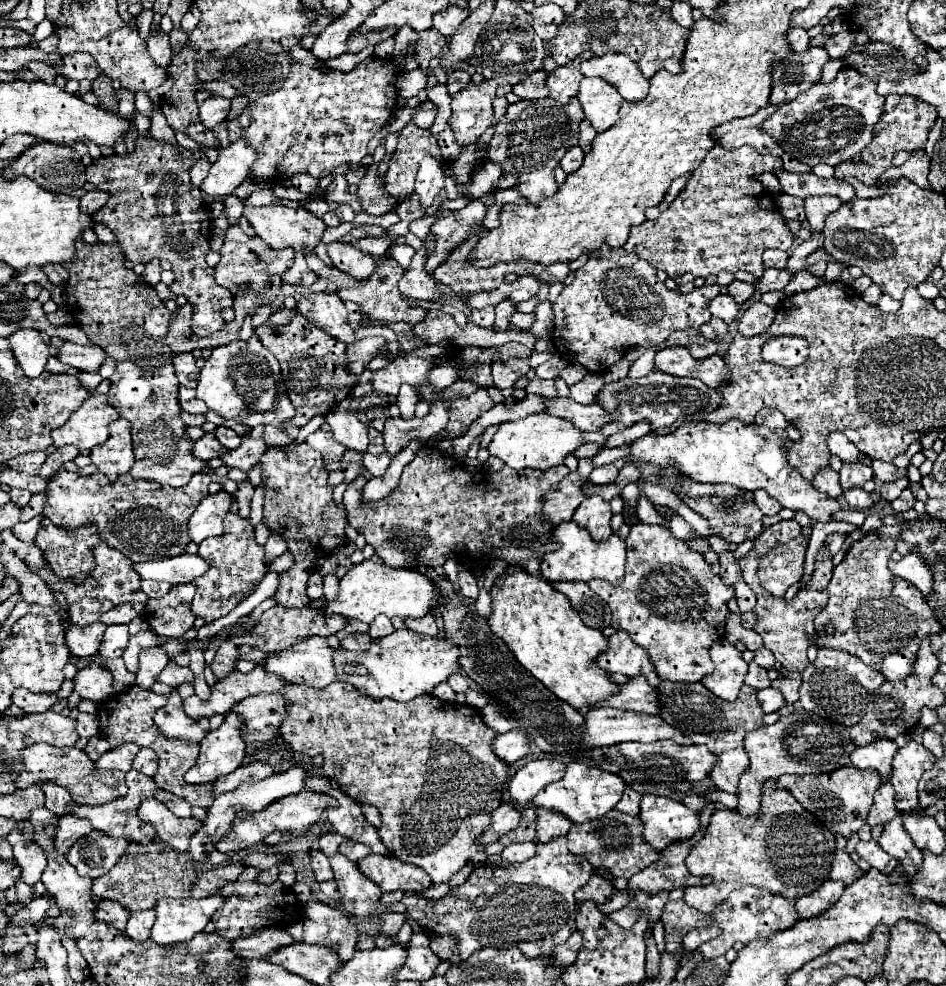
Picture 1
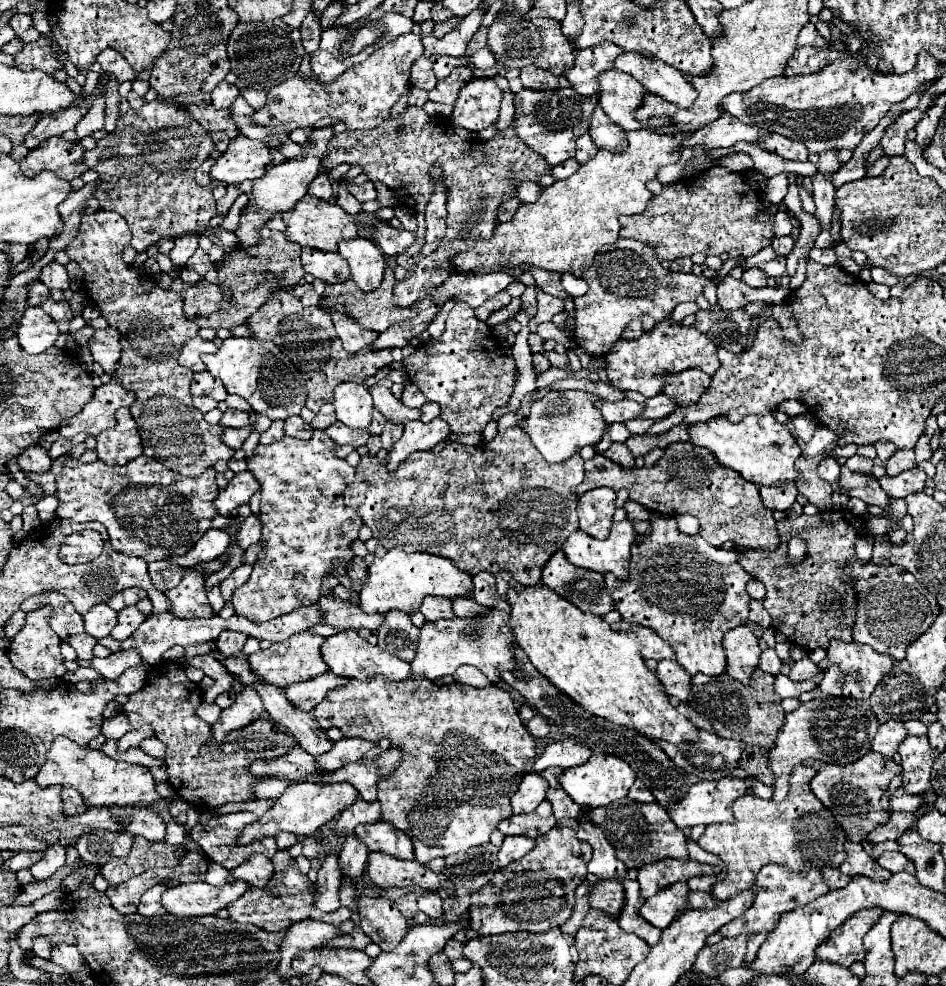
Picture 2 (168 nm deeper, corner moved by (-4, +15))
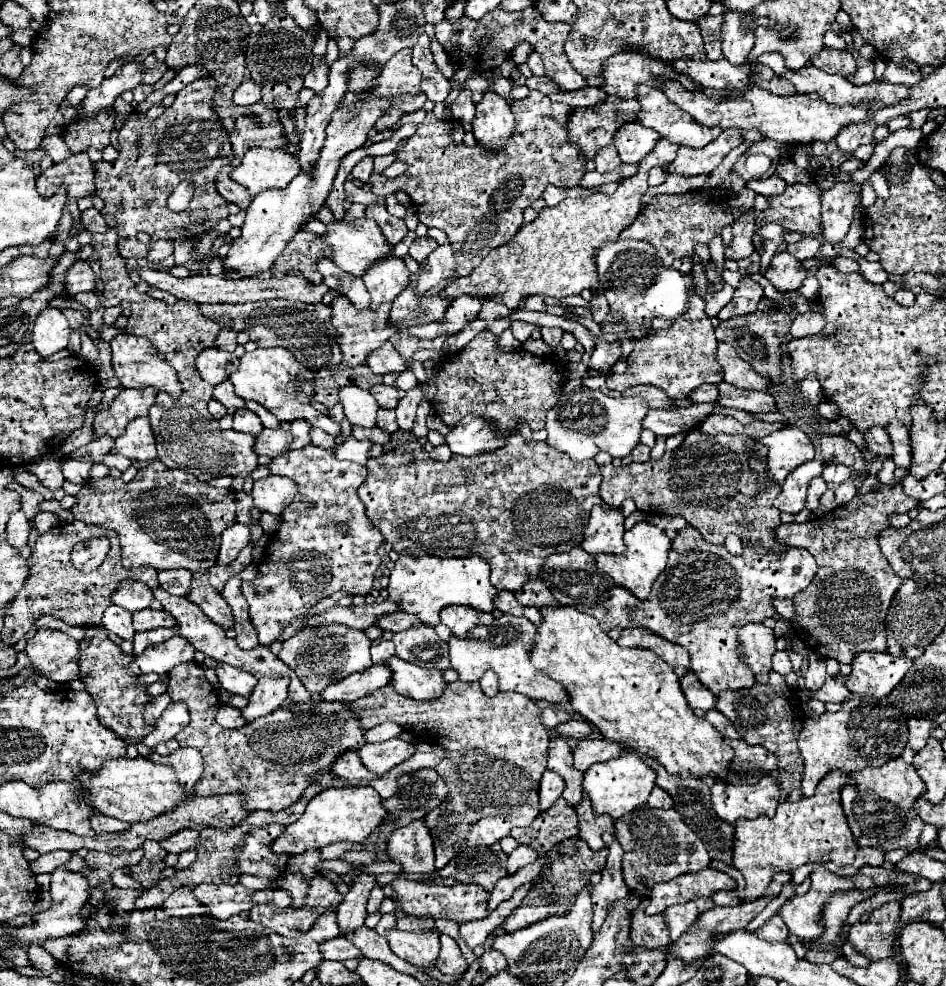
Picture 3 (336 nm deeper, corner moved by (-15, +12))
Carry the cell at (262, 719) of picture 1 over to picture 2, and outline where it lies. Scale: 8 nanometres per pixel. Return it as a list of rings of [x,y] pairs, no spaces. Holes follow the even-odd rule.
[[[325,672],[313,680],[289,684],[283,688],[283,692],[295,708],[299,708],[303,712],[311,712],[325,698],[325,694],[331,688],[345,684],[345,680],[349,680],[349,678],[341,678],[341,676],[333,676],[331,672]]]

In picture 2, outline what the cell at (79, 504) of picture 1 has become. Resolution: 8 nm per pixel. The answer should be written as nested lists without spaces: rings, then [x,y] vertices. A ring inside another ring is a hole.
[[[147,456],[133,458],[125,466],[109,466],[101,460],[85,464],[77,458],[71,458],[65,462],[61,473],[56,477],[59,504],[55,514],[59,518],[69,518],[73,522],[101,522],[107,528],[111,546],[117,552],[139,556],[147,562],[169,560],[171,556],[183,556],[211,528],[211,518],[217,516],[213,512],[211,500],[219,492],[219,486],[215,484],[215,474],[217,472],[211,466],[201,476],[187,478],[179,472],[165,468],[159,460]]]

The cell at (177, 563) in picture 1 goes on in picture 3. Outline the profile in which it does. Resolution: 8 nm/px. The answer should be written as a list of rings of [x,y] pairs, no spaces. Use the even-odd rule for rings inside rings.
[[[234,523],[232,527],[224,529],[224,541],[220,547],[218,563],[222,563],[222,565],[232,563],[248,543],[250,543],[250,527],[248,525]]]

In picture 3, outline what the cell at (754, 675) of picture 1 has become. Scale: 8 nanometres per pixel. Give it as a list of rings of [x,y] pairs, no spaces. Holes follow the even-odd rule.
[[[776,651],[772,657],[772,665],[774,665],[774,671],[780,675],[792,673],[792,663],[790,663],[790,657],[786,651]]]

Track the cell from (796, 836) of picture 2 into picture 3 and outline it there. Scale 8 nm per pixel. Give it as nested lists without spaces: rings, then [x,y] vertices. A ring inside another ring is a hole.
[[[832,771],[816,787],[814,797],[800,799],[796,803],[780,803],[772,819],[760,815],[756,819],[740,819],[736,823],[734,867],[746,879],[746,901],[758,899],[770,885],[772,875],[778,871],[794,871],[822,857],[828,857],[836,865],[850,865],[854,861],[858,845],[848,827],[840,801],[840,791],[848,783],[852,783],[850,775],[844,775],[844,771]]]

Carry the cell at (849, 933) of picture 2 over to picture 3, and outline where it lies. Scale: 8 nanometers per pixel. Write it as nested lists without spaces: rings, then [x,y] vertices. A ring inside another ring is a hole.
[[[886,903],[872,911],[866,923],[858,921],[852,925],[848,941],[856,951],[870,961],[886,959],[892,955],[900,935],[900,903]]]

